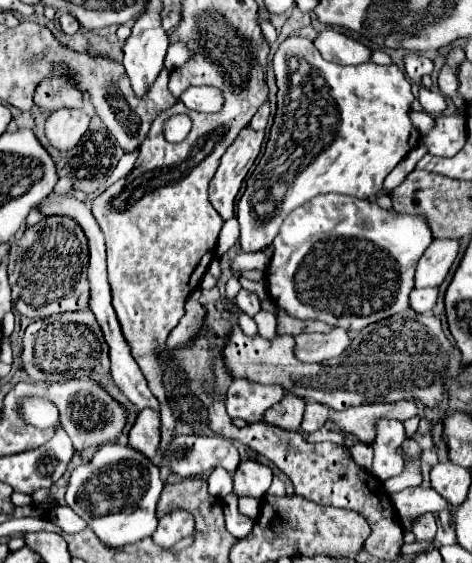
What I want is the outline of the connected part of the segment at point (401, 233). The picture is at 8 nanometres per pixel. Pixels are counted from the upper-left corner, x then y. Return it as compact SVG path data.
M317 195L309 203L289 213L283 221L279 235L273 241L273 259L265 271L269 285L267 291L273 303L295 319L323 321L331 327L361 331L375 321L407 309L417 261L431 241L429 227L425 227L425 221L417 217L397 215L393 209L387 211L373 201L349 195Z

